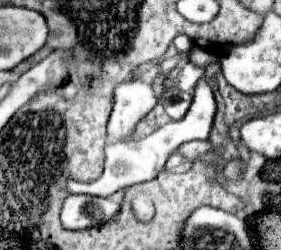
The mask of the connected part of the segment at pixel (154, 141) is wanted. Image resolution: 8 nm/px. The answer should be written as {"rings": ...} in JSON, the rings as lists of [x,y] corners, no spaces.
{"rings":[[[202,77],[198,81],[198,85],[196,85],[192,107],[188,109],[188,113],[186,113],[184,119],[170,121],[170,123],[166,123],[164,127],[156,129],[152,135],[148,135],[148,137],[144,137],[140,141],[128,139],[128,141],[118,141],[118,143],[106,145],[104,173],[96,181],[90,181],[90,183],[66,181],[66,189],[70,193],[84,193],[84,195],[96,195],[96,197],[100,197],[100,195],[110,195],[110,193],[116,193],[118,190],[146,183],[146,181],[152,181],[164,169],[168,157],[182,143],[188,143],[188,141],[194,141],[194,139],[208,139],[208,133],[210,133],[210,127],[212,127],[212,121],[214,121],[214,113],[216,113],[216,101],[214,101],[210,85]]]}

